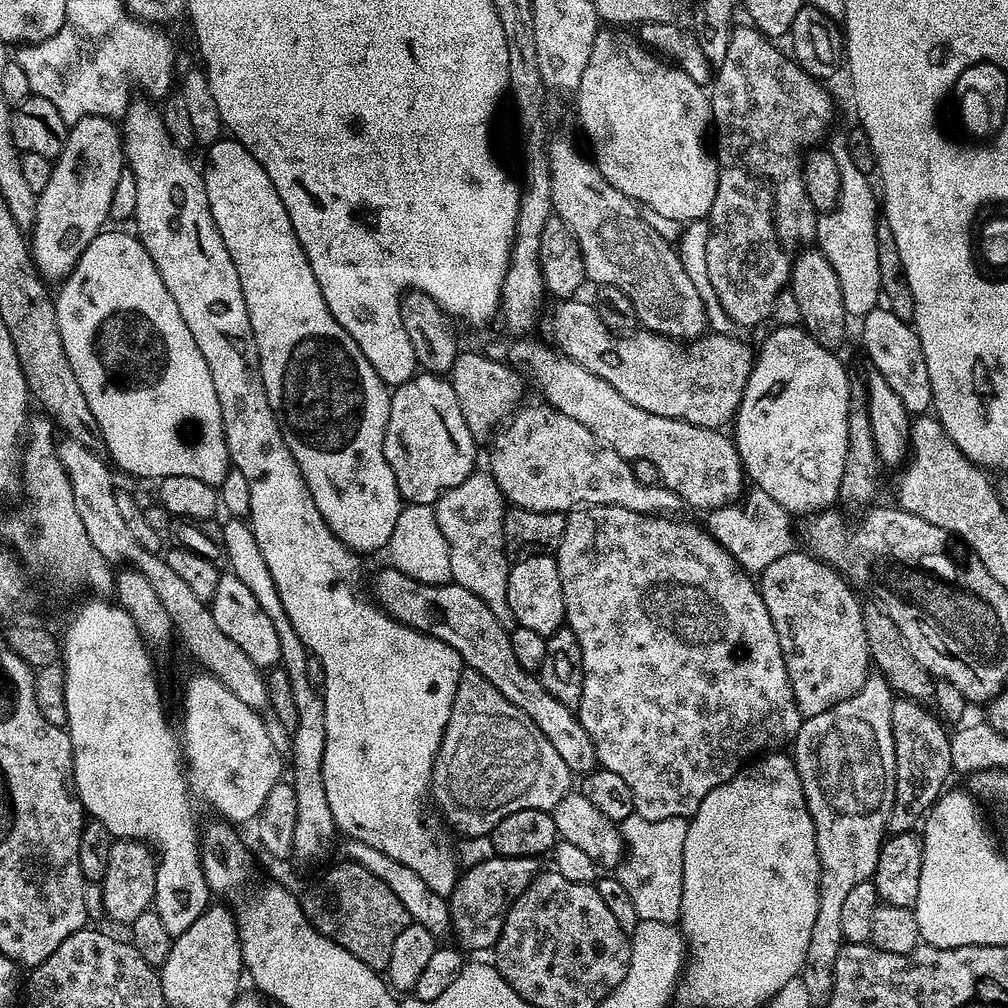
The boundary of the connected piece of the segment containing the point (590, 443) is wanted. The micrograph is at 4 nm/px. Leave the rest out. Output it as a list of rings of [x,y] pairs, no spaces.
[[[540,404],[540,406],[528,406],[525,405],[520,409],[517,409],[511,416],[511,418],[493,435],[490,445],[492,444],[492,452],[490,454],[490,465],[488,470],[492,473],[492,477],[495,478],[496,484],[505,496],[505,499],[515,507],[534,510],[538,513],[552,513],[562,512],[568,513],[578,507],[588,507],[590,505],[616,505],[622,506],[626,510],[634,510],[636,513],[642,513],[644,515],[663,515],[674,516],[678,511],[684,508],[684,503],[680,495],[674,494],[672,490],[664,486],[661,483],[656,485],[644,485],[638,482],[638,479],[634,476],[632,465],[629,461],[622,459],[622,457],[613,448],[607,447],[604,443],[598,442],[594,438],[594,434],[590,433],[590,430],[586,429],[586,426],[582,426],[580,422],[573,420],[572,418],[560,413],[559,411],[551,408],[546,404]]]

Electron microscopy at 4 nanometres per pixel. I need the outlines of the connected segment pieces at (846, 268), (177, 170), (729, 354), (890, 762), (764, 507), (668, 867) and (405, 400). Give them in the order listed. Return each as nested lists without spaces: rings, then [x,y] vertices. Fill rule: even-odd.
[[[843,135],[834,136],[827,141],[826,147],[832,153],[834,162],[838,162],[842,186],[836,209],[816,217],[814,244],[830,262],[830,266],[834,266],[834,274],[838,274],[838,286],[842,286],[842,302],[846,306],[849,317],[863,318],[882,300],[876,241],[878,192],[877,189],[875,192],[871,182],[868,181],[871,180],[869,173],[858,170],[858,166],[854,166],[854,158],[850,158],[847,139]]]
[[[133,99],[122,117],[126,168],[127,171],[134,174],[134,182],[138,182],[138,206],[135,214],[137,237],[142,242],[146,254],[150,254],[154,266],[158,266],[158,274],[162,274],[162,282],[166,282],[166,290],[170,290],[170,298],[174,298],[174,303],[182,313],[182,319],[186,321],[186,327],[190,329],[190,334],[194,334],[194,342],[198,342],[198,350],[202,350],[202,358],[206,358],[206,366],[210,366],[210,378],[214,381],[214,390],[218,393],[218,406],[222,406],[222,426],[228,447],[228,459],[231,467],[242,470],[242,475],[246,477],[246,483],[250,486],[250,510],[246,517],[246,523],[254,534],[254,542],[258,542],[258,550],[262,550],[262,558],[266,558],[266,566],[270,569],[270,578],[274,578],[274,586],[278,586],[278,598],[282,598],[282,610],[286,610],[286,618],[290,618],[290,626],[294,626],[294,634],[298,634],[298,638],[302,638],[310,656],[318,659],[322,664],[326,746],[320,773],[326,786],[326,802],[330,802],[330,814],[334,814],[336,831],[349,840],[361,840],[368,846],[394,858],[402,865],[410,867],[422,878],[423,882],[426,882],[427,886],[430,886],[431,890],[450,894],[458,879],[456,852],[448,845],[449,829],[442,823],[441,817],[430,807],[430,789],[432,787],[432,767],[436,761],[444,731],[450,722],[455,694],[460,685],[462,675],[460,655],[446,642],[414,630],[405,624],[400,624],[367,595],[360,596],[360,583],[364,580],[364,564],[360,561],[363,560],[361,553],[347,548],[332,533],[326,518],[322,518],[322,514],[318,514],[318,506],[314,506],[314,498],[310,498],[310,486],[306,486],[306,478],[302,478],[302,470],[298,466],[298,462],[294,462],[294,454],[290,454],[290,446],[286,446],[286,438],[282,438],[278,418],[266,398],[266,386],[262,382],[258,346],[254,342],[254,330],[250,326],[246,298],[242,294],[242,282],[238,282],[238,270],[234,270],[234,258],[230,258],[230,250],[226,250],[226,242],[222,242],[222,234],[218,234],[218,226],[214,226],[214,214],[210,214],[210,202],[206,198],[206,186],[201,169],[199,167],[196,169],[192,165],[192,160],[188,157],[191,155],[185,149],[174,146],[164,125],[163,115],[157,109],[155,112],[151,108],[153,105],[147,99],[144,100]]]
[[[581,298],[573,299],[557,299],[552,308],[552,317],[548,320],[548,328],[552,331],[551,343],[555,345],[560,352],[568,356],[578,366],[585,367],[590,370],[590,374],[598,374],[598,378],[602,378],[602,382],[610,382],[610,386],[614,386],[614,390],[618,390],[618,394],[622,394],[622,398],[626,398],[626,402],[634,402],[634,406],[638,406],[638,410],[650,410],[650,414],[662,414],[666,418],[678,418],[690,422],[694,426],[702,426],[703,428],[723,429],[723,424],[731,425],[736,418],[736,411],[740,408],[740,403],[744,397],[744,391],[748,385],[748,379],[752,373],[754,363],[754,348],[751,348],[744,340],[739,340],[736,334],[708,334],[703,338],[697,338],[685,347],[681,341],[671,339],[666,336],[657,336],[655,332],[647,330],[633,330],[627,334],[614,334],[606,326],[606,322],[602,322],[602,318],[598,314],[595,303],[588,304]]]
[[[869,675],[858,694],[822,714],[807,717],[790,748],[814,822],[820,863],[818,915],[814,917],[810,950],[806,950],[802,973],[813,998],[826,998],[832,992],[834,962],[840,945],[845,943],[842,905],[853,886],[875,877],[878,854],[888,832],[896,785],[894,734],[890,726],[893,699],[894,693],[886,678]]]
[[[760,488],[749,489],[741,502],[711,509],[705,516],[707,532],[750,574],[759,574],[775,559],[795,549],[791,515]]]
[[[633,813],[630,818],[621,821],[620,831],[625,843],[625,857],[616,870],[616,877],[630,895],[640,920],[670,924],[679,919],[682,859],[688,830],[688,820],[683,816],[650,820]]]
[[[417,371],[404,384],[397,384],[391,389],[388,401],[390,414],[386,422],[384,435],[384,457],[394,470],[394,482],[398,482],[401,501],[409,504],[435,505],[436,499],[446,490],[458,486],[477,467],[476,448],[478,442],[462,418],[462,406],[458,406],[458,394],[454,394],[451,379],[434,372]]]

